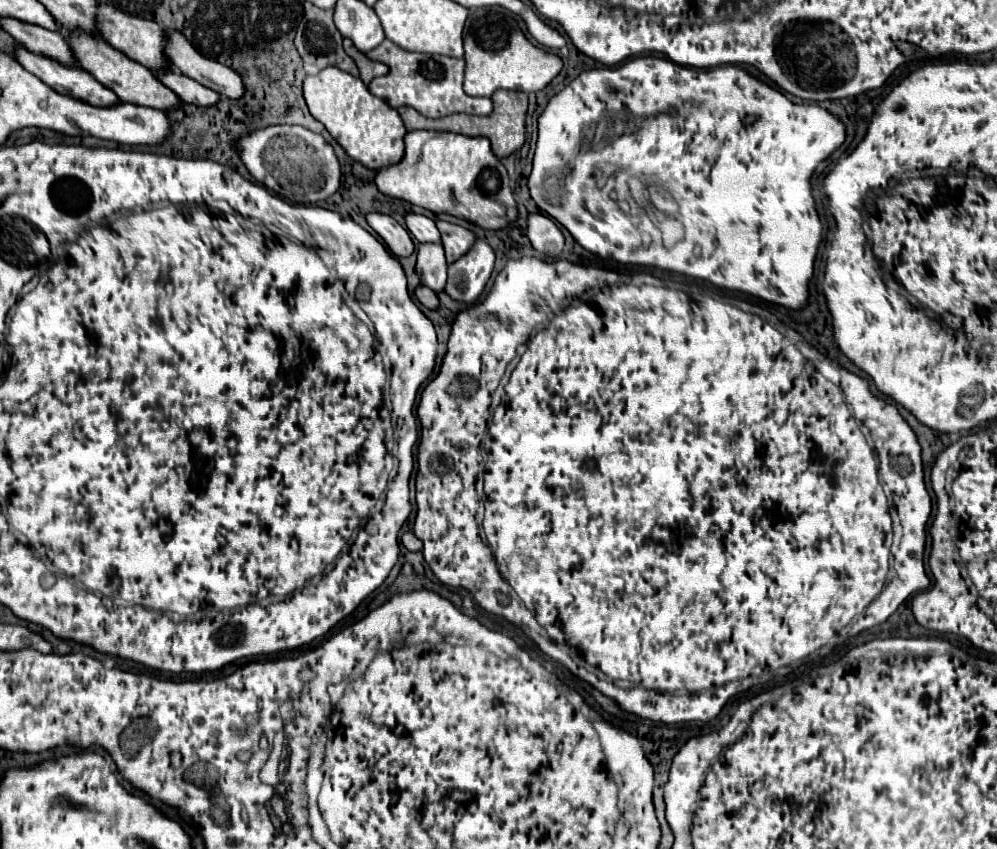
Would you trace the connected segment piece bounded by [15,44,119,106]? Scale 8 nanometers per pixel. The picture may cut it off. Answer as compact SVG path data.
M15 44L15 60L27 72L35 74L41 82L45 82L59 94L75 96L75 98L81 98L81 100L85 100L89 104L97 104L97 106L111 106L111 104L119 102L115 92L111 92L109 88L99 84L91 74L87 74L81 68L65 66L53 58L47 58L47 56L41 56L35 52L27 52L27 48L23 48L21 44Z

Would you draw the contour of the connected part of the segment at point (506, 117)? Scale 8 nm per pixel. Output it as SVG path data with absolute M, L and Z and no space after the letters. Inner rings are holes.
M497 90L493 94L493 112L491 116L467 116L467 114L451 114L439 120L429 120L423 118L419 112L415 112L411 106L401 106L397 108L399 116L403 118L403 124L407 130L447 130L447 132L457 132L465 136L485 136L491 140L491 148L495 156L505 158L513 152L517 152L523 142L525 142L525 114L527 114L527 94L523 92L513 92L513 90Z

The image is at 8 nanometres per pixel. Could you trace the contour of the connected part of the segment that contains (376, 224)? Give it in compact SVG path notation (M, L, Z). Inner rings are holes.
M371 212L365 218L367 218L367 224L383 238L383 242L389 246L389 250L397 258L413 254L413 240L409 232L397 220L385 214L377 214L377 212Z

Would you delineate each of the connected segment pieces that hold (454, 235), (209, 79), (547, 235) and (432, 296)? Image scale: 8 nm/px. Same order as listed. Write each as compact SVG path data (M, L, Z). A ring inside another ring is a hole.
M439 220L437 222L437 228L441 232L441 242L443 242L443 248L445 248L445 256L447 256L447 262L455 262L459 260L475 242L475 236L471 230L459 226L459 224L451 224L451 222L445 222L445 220Z
M167 30L167 34L169 34L167 36L169 40L163 52L167 52L167 60L171 60L171 66L175 70L215 90L221 96L227 96L227 98L243 96L243 82L235 70L219 64L213 58L199 54L181 32Z
M541 212L529 214L527 222L527 234L535 250L547 254L547 256L559 256L565 246L565 236L557 222Z
M417 286L415 288L415 298L423 304L423 306L427 306L427 308L431 308L431 310L435 310L437 306L439 306L439 300L437 300L437 294L431 290L431 288L427 288L427 286Z

